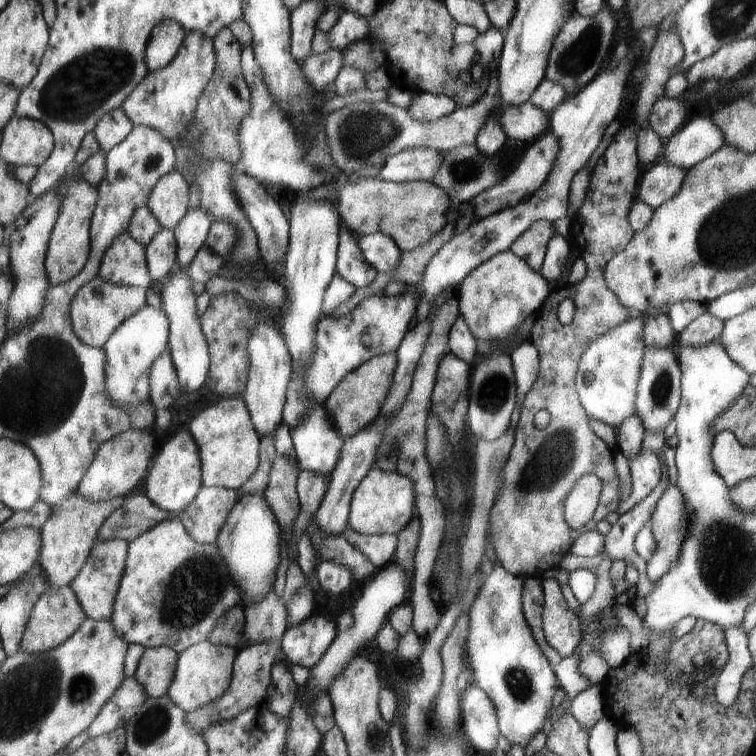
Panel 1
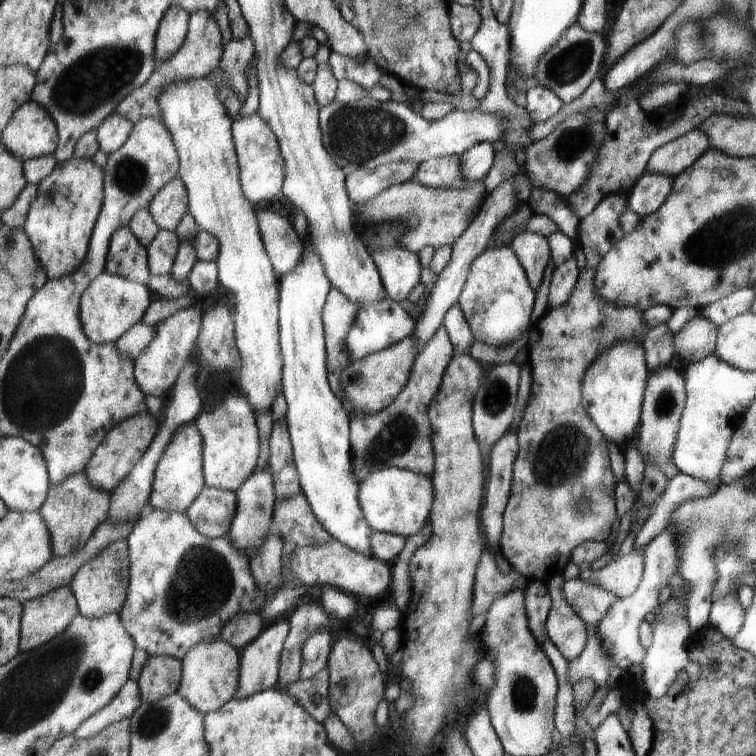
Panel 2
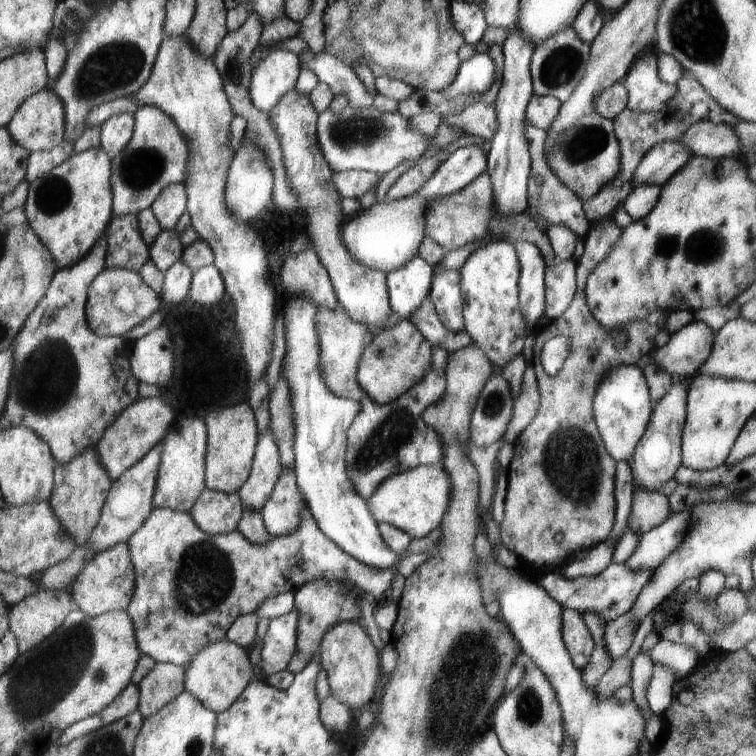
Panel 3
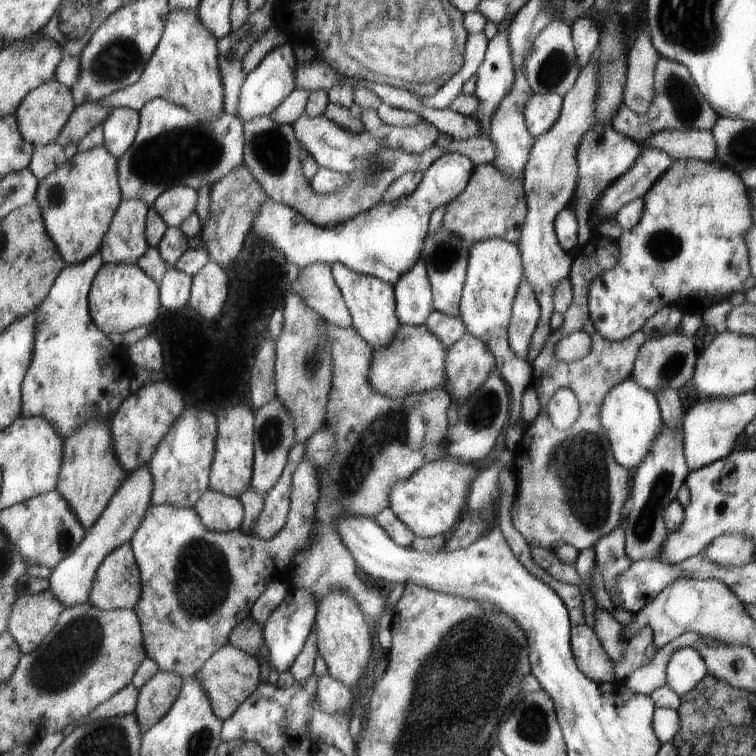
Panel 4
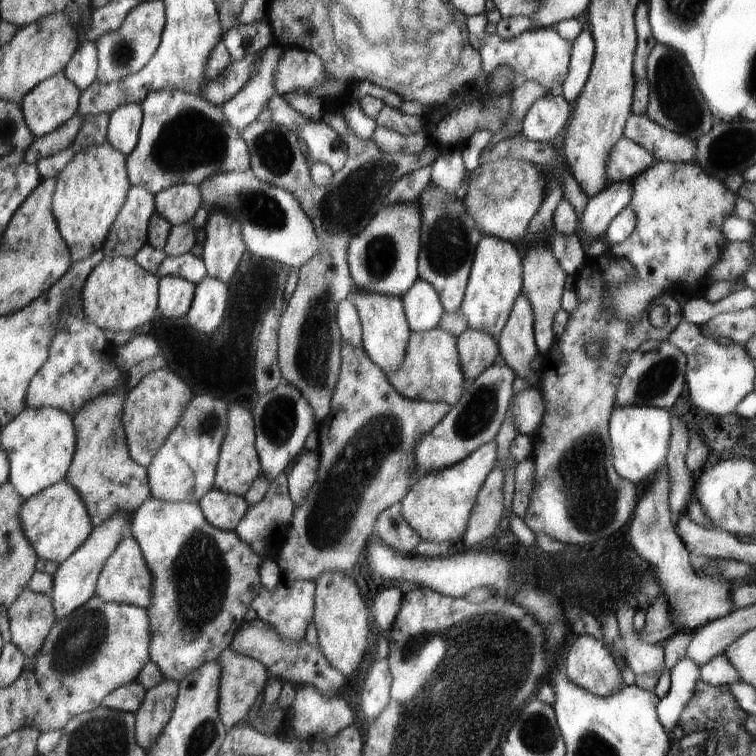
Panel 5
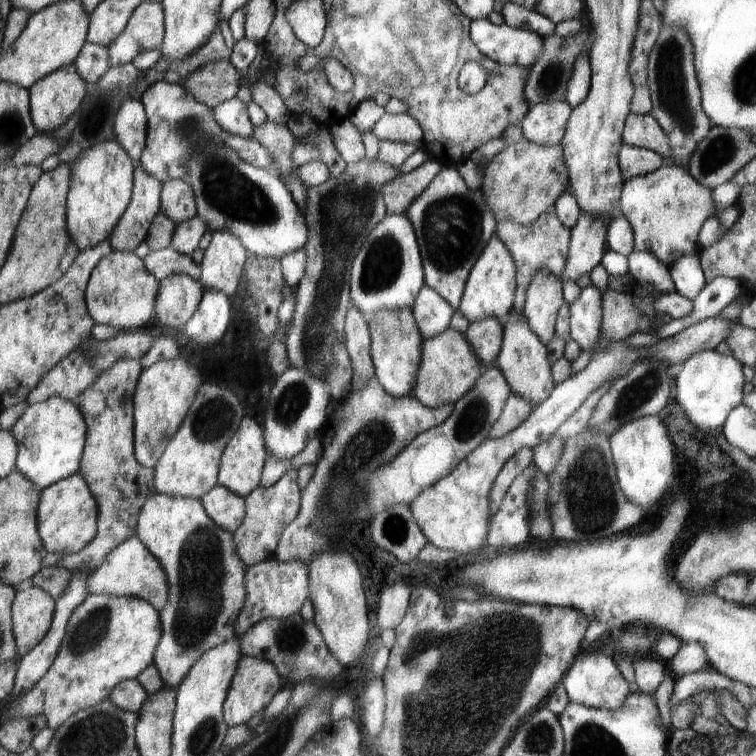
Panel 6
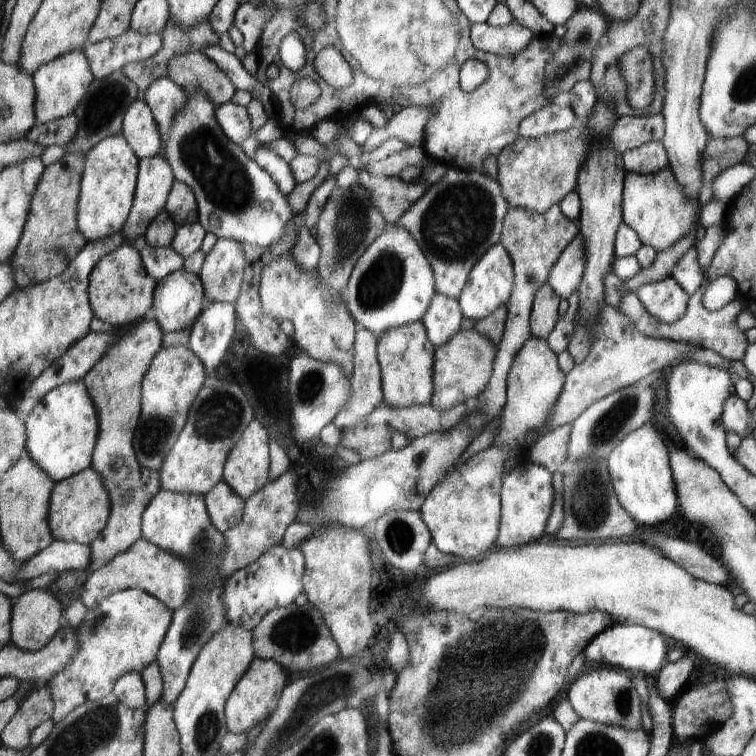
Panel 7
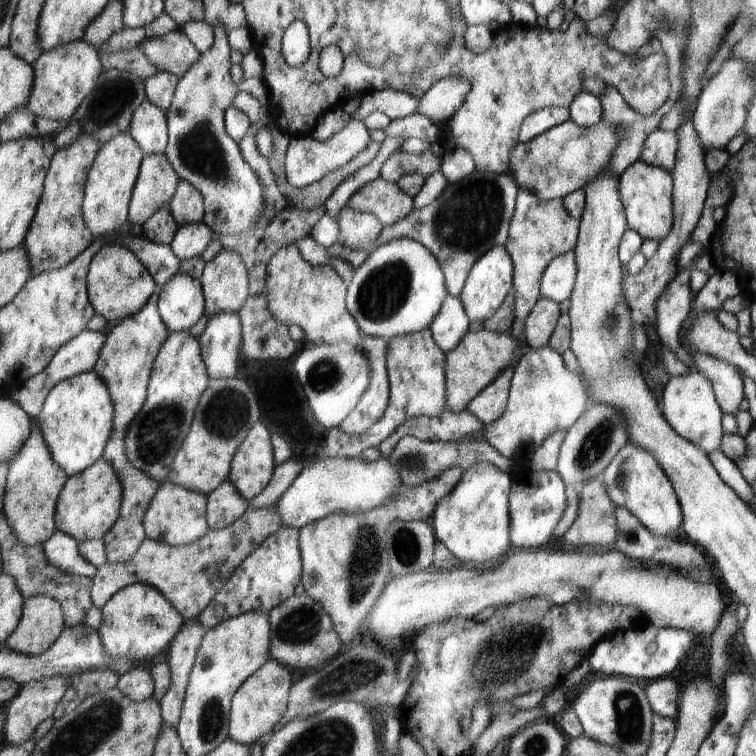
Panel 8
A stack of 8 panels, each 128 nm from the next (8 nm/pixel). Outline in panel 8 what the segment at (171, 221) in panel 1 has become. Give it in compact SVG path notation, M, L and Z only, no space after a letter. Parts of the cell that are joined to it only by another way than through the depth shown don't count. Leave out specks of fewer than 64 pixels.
M181 180L177 192L170 202L170 211L180 227L188 224L203 223L205 218L205 200L193 184Z

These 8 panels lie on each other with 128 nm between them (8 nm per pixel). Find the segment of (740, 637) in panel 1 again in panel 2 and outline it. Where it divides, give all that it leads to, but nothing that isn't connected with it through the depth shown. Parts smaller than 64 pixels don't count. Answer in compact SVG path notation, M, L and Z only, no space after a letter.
M721 596L710 606L707 624L729 640L741 630L744 612L735 596Z

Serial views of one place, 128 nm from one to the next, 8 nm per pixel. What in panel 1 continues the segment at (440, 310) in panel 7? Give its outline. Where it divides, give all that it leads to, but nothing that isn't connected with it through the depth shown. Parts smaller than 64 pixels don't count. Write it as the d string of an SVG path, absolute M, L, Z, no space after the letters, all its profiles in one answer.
M373 233L359 238L363 254L378 271L391 274L401 262L401 249L387 234Z

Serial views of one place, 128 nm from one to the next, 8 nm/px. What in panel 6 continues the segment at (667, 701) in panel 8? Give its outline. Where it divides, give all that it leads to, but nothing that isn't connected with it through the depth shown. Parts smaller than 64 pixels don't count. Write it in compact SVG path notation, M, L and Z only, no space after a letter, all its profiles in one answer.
M683 642L673 657L665 661L672 678L694 673L708 666L705 650L695 642Z

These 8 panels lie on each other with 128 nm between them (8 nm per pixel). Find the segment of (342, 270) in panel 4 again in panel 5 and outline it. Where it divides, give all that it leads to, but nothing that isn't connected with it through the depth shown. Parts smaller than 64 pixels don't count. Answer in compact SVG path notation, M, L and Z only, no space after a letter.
M353 286L350 301L355 303L359 310L359 316L363 323L363 346L369 358L377 364L378 368L385 374L397 372L407 356L407 346L413 334L412 328L407 322L404 302L399 296L387 296L387 294L373 294L373 292L361 292Z

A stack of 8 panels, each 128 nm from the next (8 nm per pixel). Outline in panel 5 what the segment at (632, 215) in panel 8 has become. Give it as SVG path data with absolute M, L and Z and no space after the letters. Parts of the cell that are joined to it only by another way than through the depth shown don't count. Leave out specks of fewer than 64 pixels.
M655 160L654 164L642 172L631 186L631 200L628 206L635 214L635 228L621 244L608 247L615 257L627 259L635 270L635 280L629 284L603 288L603 306L611 314L629 324L637 322L643 310L648 310L651 302L659 294L681 294L685 300L700 294L706 288L705 274L709 266L719 258L723 246L728 243L721 234L721 222L733 215L737 195L725 186L724 182L703 174L695 162L671 164Z

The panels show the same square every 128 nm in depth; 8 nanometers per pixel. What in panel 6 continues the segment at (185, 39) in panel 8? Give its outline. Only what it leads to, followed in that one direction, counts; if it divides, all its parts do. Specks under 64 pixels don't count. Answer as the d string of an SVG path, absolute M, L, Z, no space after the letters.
M231 60L209 62L209 64L205 64L203 67L199 68L199 70L193 72L185 81L183 81L182 85L186 87L199 102L203 102L209 108L214 109L216 106L238 96L241 86L241 75L242 73Z

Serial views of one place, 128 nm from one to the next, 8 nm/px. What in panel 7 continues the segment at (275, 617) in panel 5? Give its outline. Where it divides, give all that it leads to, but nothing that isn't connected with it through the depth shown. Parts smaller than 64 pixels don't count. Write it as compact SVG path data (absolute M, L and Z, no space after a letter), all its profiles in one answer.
M283 543L263 554L257 562L239 569L234 576L225 581L221 594L225 606L227 622L245 625L247 630L255 630L266 614L278 608L287 608L295 602L295 598L305 592L303 576L307 570L305 554L300 548L285 548Z

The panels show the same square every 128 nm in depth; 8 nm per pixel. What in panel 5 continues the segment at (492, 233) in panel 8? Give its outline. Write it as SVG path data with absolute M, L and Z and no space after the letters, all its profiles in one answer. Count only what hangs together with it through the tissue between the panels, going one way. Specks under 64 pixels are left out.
M429 185L418 200L423 212L422 253L420 254L420 278L430 282L439 293L445 312L455 314L462 310L468 282L474 266L477 246L483 234L477 228L475 218L456 194L443 192Z

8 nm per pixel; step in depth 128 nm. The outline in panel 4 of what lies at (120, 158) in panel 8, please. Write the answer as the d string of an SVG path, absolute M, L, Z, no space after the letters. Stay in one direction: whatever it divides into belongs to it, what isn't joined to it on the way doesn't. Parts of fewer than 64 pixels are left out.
M106 145L98 146L87 152L78 151L65 166L39 182L35 198L41 206L47 234L60 248L69 267L89 260L102 249L123 200L118 166L119 159L107 150Z

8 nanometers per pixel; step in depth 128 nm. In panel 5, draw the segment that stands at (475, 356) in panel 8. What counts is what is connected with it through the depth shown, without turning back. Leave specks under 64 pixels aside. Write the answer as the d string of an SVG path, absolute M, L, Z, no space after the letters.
M442 328L411 334L407 356L403 366L387 374L391 386L405 398L425 400L427 402L447 402L451 407L457 406L469 381L465 378L459 364L458 337Z

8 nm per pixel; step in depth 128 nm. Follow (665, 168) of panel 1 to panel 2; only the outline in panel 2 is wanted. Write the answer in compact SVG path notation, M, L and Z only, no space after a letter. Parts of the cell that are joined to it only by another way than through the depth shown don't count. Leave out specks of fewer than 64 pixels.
M643 172L631 187L627 196L630 205L627 208L640 219L655 212L669 196L673 181L673 177Z

